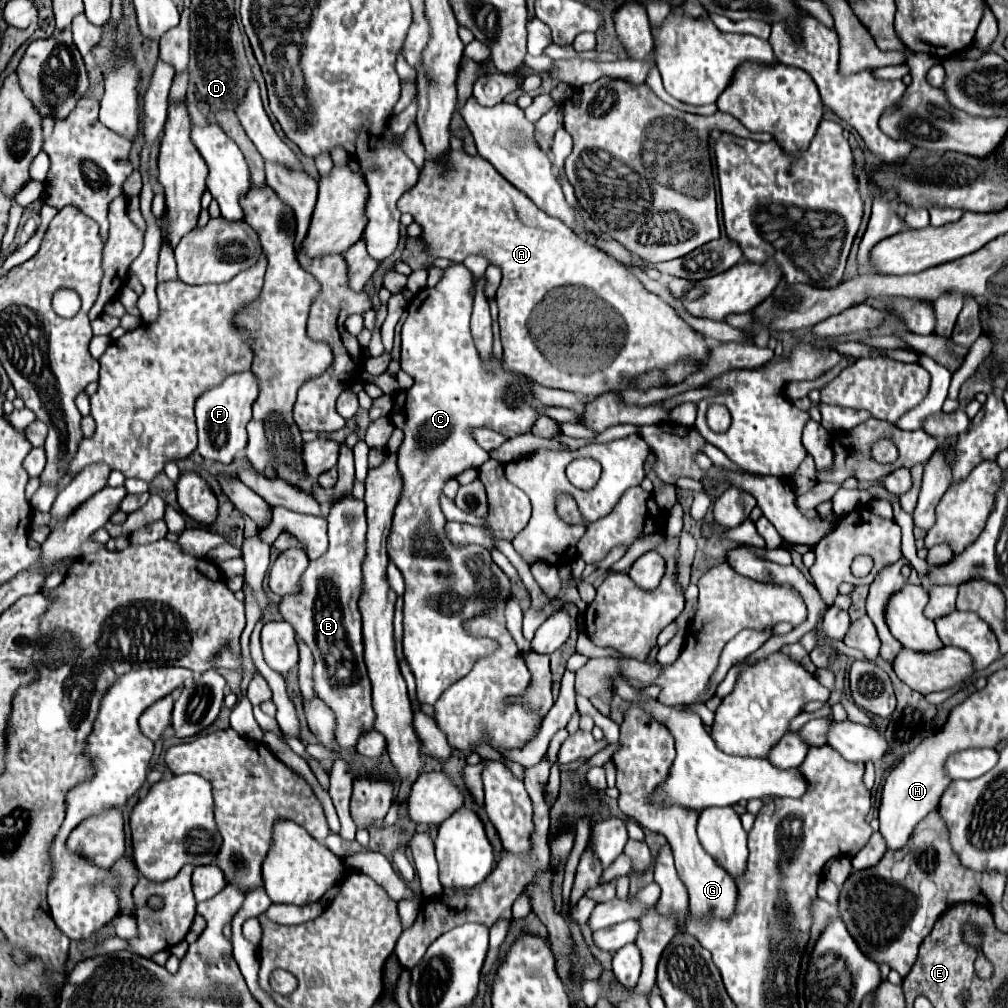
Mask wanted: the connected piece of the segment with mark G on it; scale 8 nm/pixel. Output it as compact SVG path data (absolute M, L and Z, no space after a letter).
M631 705L625 711L625 721L621 723L621 749L613 755L613 763L617 767L617 789L619 789L619 809L623 815L635 819L641 827L657 831L667 837L679 879L687 887L689 893L689 909L695 919L715 917L715 919L731 919L735 915L737 887L733 879L711 859L711 855L701 847L695 825L697 811L689 809L655 809L649 801L649 795L661 781L667 779L669 767L675 759L675 743L667 727L659 725L649 713L643 709L635 709Z

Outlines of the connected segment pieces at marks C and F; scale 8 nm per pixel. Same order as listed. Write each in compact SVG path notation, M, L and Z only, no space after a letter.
M453 265L445 269L443 279L431 287L423 289L409 301L407 319L401 331L401 369L413 377L413 387L393 395L393 409L389 421L405 433L405 439L399 447L399 471L403 473L403 491L395 507L390 534L387 538L389 559L397 565L405 579L405 607L403 607L403 655L409 663L416 682L419 703L433 705L439 695L449 689L455 681L465 677L475 659L495 651L497 643L489 637L477 637L465 631L465 623L475 617L479 607L463 607L459 613L451 609L455 605L455 593L459 593L459 581L445 581L445 577L455 577L455 569L447 569L441 557L441 542L447 557L455 557L455 547L447 539L444 530L447 522L439 505L439 495L443 483L451 477L457 477L463 469L479 469L487 461L487 451L475 445L473 429L487 427L495 429L505 437L517 437L529 433L539 419L537 407L529 401L533 399L533 381L525 375L513 373L501 365L497 357L491 359L491 369L483 367L483 359L473 343L469 319L473 307L473 273L465 265Z
M247 369L241 373L233 373L225 377L219 385L207 389L199 395L195 403L195 417L199 429L199 447L203 459L213 459L217 463L229 465L237 453L241 453L247 445L247 429L245 425L251 421L251 405L259 395L259 379Z

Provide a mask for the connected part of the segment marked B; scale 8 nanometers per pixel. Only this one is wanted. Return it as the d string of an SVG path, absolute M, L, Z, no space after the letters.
M343 497L339 505L331 505L327 521L329 521L329 547L325 555L311 561L307 571L303 573L303 593L299 593L299 597L281 599L281 613L283 613L283 619L287 619L293 625L295 633L313 651L315 691L319 699L323 699L337 717L339 749L355 751L359 737L375 729L373 727L375 711L371 705L371 683L369 683L365 661L363 661L363 635L361 635L361 611L359 611L359 599L363 593L363 559L365 559L365 533L367 533L365 503L353 497Z

